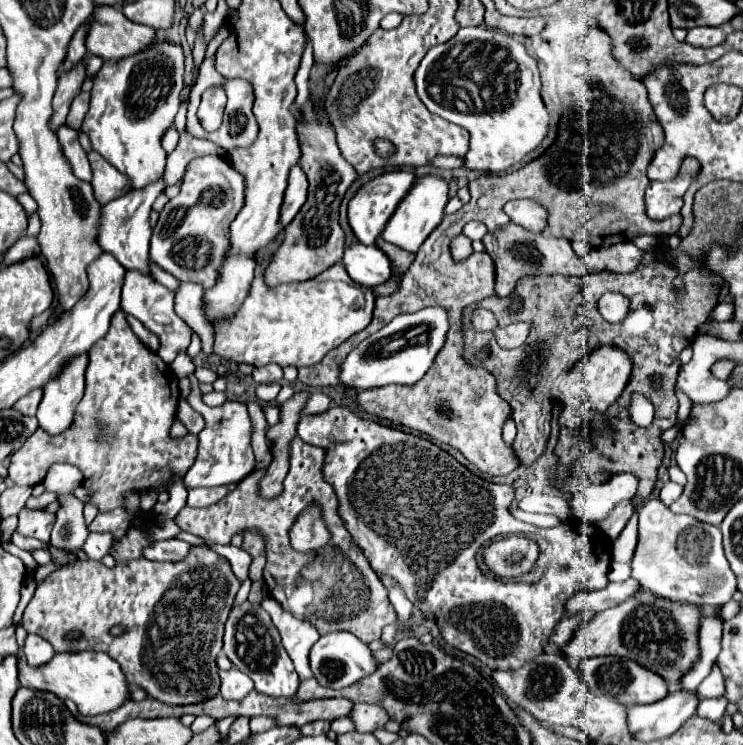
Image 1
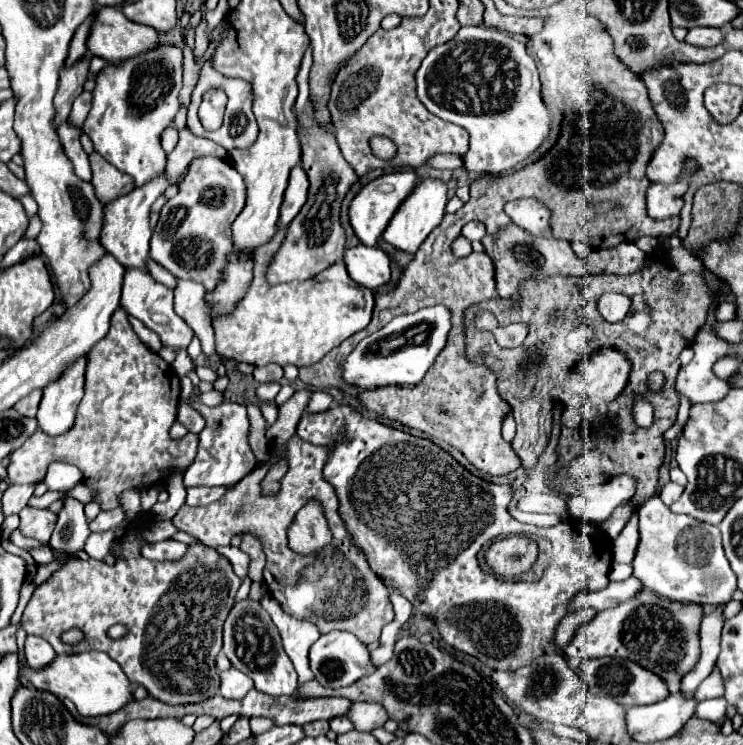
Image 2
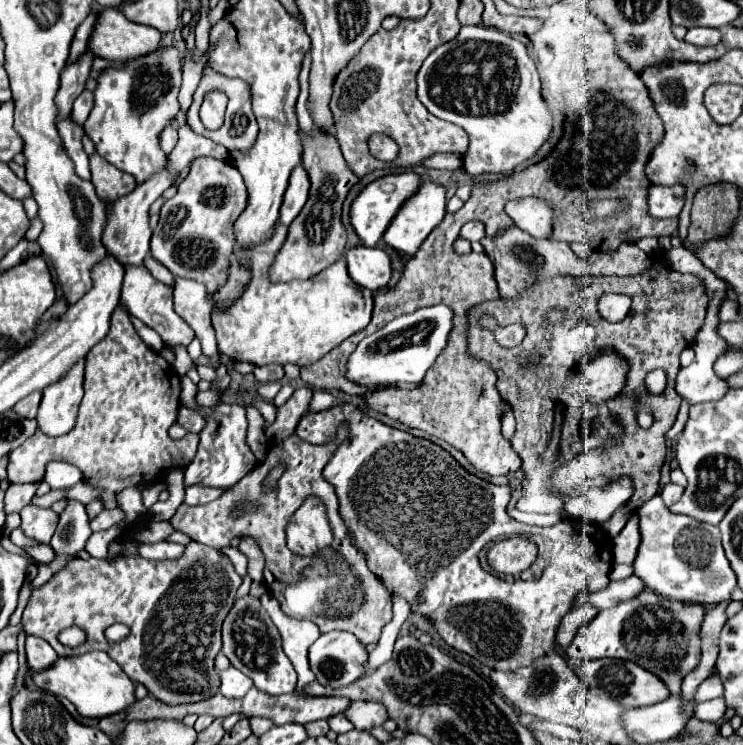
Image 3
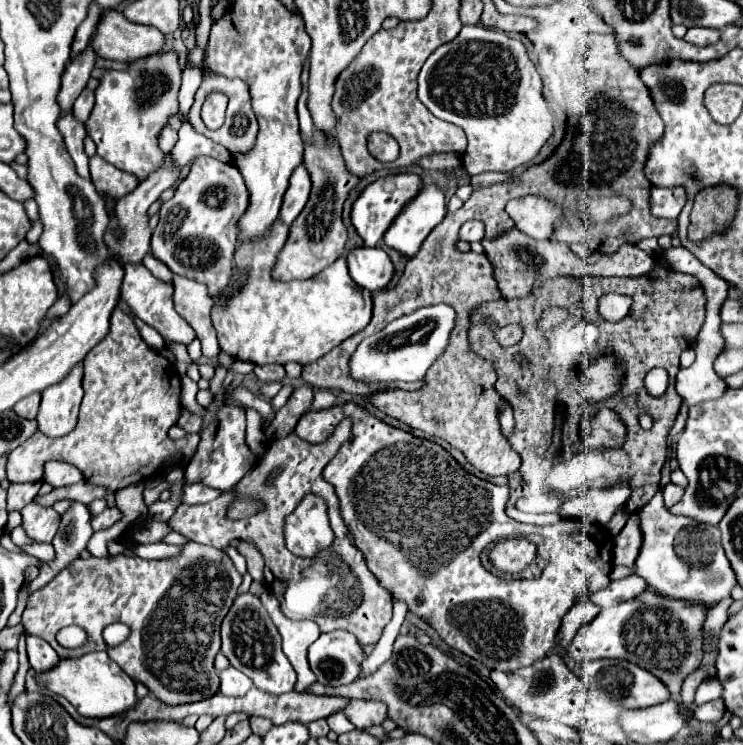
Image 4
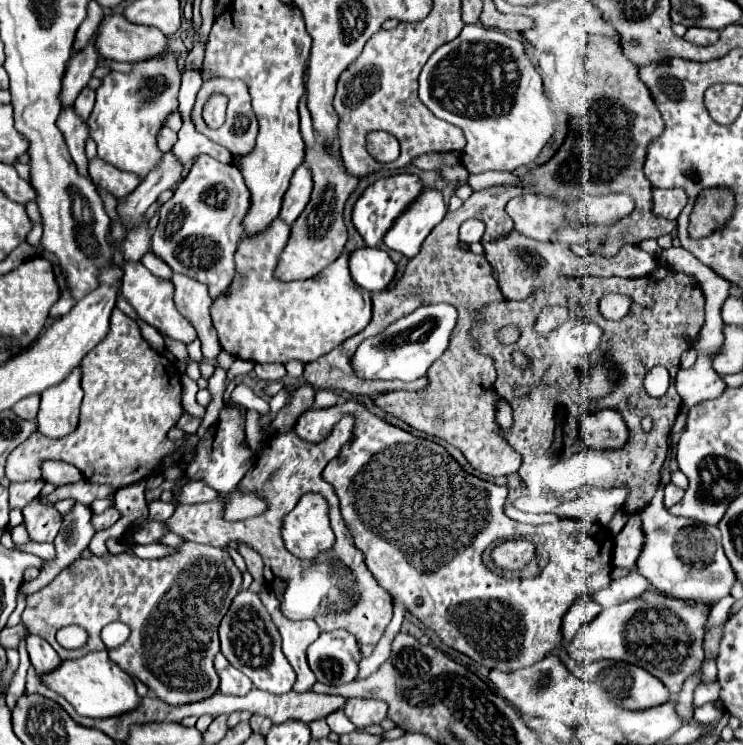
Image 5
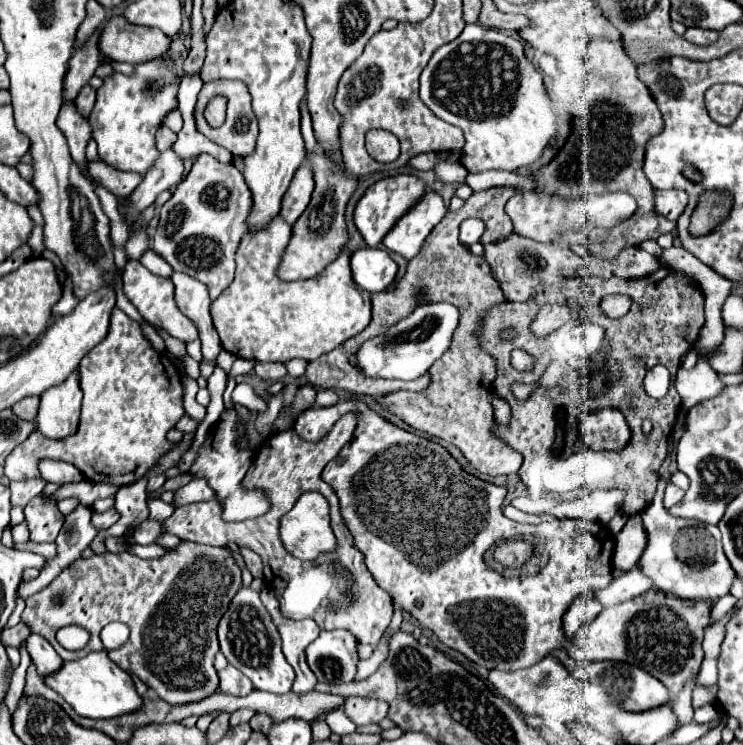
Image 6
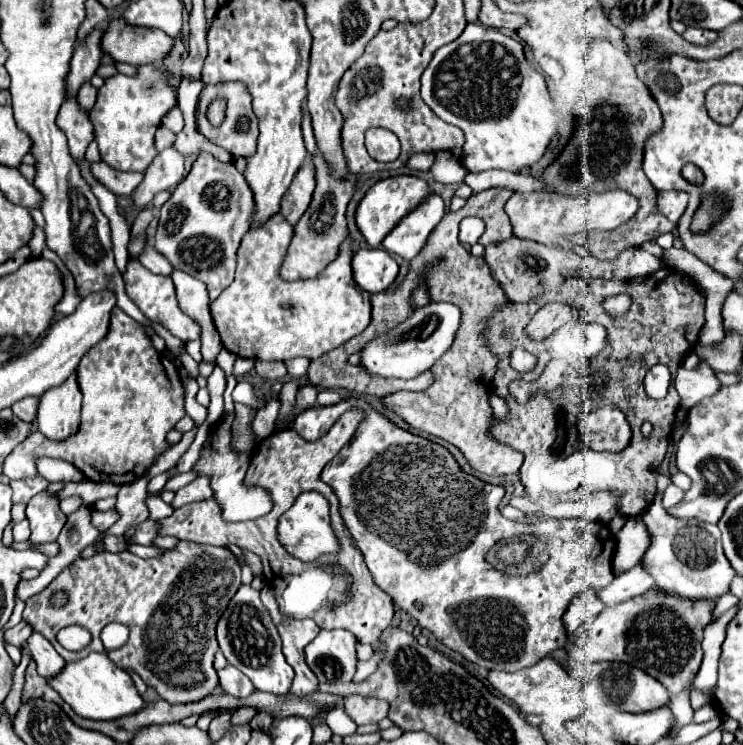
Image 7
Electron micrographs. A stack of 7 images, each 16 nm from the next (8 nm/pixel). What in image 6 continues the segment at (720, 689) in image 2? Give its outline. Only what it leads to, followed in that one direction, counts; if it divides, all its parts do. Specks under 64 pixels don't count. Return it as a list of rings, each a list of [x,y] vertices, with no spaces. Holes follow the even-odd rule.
[[[716,686],[710,688],[710,690],[694,690],[692,692],[692,708],[700,708],[704,706],[706,702],[712,702],[716,698]]]

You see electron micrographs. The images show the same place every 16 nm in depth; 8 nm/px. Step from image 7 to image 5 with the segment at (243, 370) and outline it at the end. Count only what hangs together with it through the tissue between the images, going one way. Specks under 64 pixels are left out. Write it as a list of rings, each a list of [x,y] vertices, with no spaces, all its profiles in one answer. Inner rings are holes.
[[[236,359],[227,373],[225,385],[228,385],[228,382],[230,382],[236,375],[246,375],[250,373],[254,366],[255,363],[253,361]]]

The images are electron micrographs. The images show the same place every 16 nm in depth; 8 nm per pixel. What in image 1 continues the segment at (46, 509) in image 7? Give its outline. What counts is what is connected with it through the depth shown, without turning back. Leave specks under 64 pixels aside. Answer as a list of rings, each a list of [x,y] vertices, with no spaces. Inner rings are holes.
[[[22,508],[18,518],[20,518],[18,532],[22,536],[30,536],[40,542],[50,542],[50,532],[52,532],[52,526],[56,520],[56,516],[52,512],[36,510],[36,508]]]

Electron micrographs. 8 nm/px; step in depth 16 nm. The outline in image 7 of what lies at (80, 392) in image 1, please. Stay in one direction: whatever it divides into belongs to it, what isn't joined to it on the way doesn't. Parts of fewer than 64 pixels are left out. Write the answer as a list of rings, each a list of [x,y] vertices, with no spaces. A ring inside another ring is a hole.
[[[72,374],[64,384],[44,392],[38,406],[38,432],[50,440],[66,440],[80,428],[80,388],[76,384],[76,374]]]

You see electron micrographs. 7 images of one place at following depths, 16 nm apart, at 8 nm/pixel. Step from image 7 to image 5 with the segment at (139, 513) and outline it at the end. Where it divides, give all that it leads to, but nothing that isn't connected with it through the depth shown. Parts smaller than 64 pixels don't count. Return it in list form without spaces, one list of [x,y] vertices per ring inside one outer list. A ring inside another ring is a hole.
[[[140,480],[138,484],[124,486],[120,488],[120,492],[114,494],[114,508],[122,514],[122,518],[114,526],[100,530],[96,534],[96,540],[92,540],[90,544],[90,550],[96,556],[102,556],[108,552],[106,550],[108,538],[118,538],[120,534],[126,534],[132,526],[142,524],[148,518],[148,504],[146,504],[144,490],[146,490],[146,480]]]

